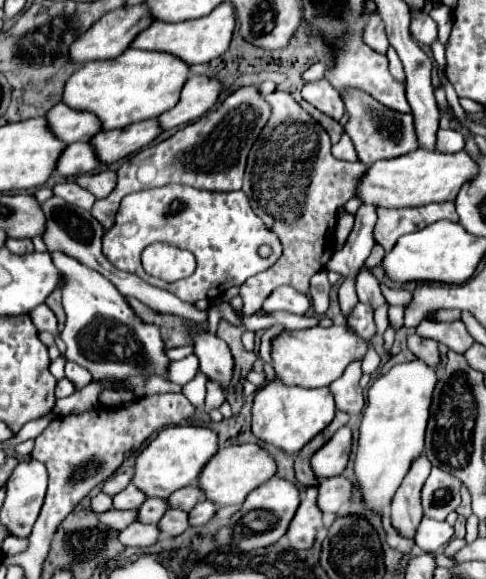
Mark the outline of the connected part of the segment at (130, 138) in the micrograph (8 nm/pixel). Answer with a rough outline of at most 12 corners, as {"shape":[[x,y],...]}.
{"shape":[[157,121],[101,131],[91,139],[97,161],[111,165],[149,145]]}

